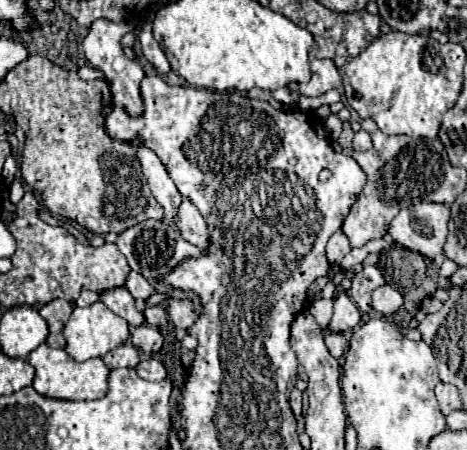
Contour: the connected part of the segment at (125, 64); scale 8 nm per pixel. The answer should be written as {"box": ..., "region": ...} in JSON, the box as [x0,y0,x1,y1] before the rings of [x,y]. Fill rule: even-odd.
{"box":[82,19,144,115],"region":[[[98,19],[92,23],[90,27],[90,33],[86,35],[82,47],[84,47],[84,53],[86,53],[86,59],[90,61],[92,67],[96,69],[102,69],[106,73],[106,81],[110,85],[110,91],[112,91],[112,97],[114,97],[114,105],[122,107],[128,115],[142,115],[142,97],[140,97],[140,81],[144,79],[144,71],[142,67],[128,59],[122,51],[122,37],[124,33],[132,31],[134,25],[128,23],[128,21],[122,21],[122,23],[112,23],[112,21],[106,21],[106,19]]]}

